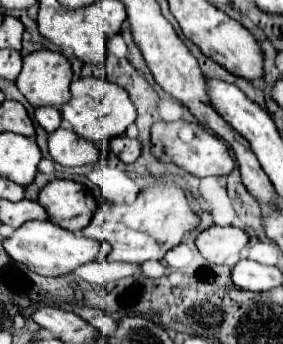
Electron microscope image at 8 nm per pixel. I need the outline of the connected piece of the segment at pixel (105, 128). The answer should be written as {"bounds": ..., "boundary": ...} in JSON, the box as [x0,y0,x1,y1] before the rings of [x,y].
{"bounds":[60,76,136,142],"boundary":[[[90,76],[90,78],[78,78],[76,82],[72,82],[70,86],[72,98],[68,104],[64,104],[60,108],[62,118],[70,122],[72,130],[90,140],[90,142],[102,142],[114,136],[120,136],[126,132],[126,128],[136,120],[136,108],[132,104],[132,100],[128,98],[126,90],[114,82]]]}

